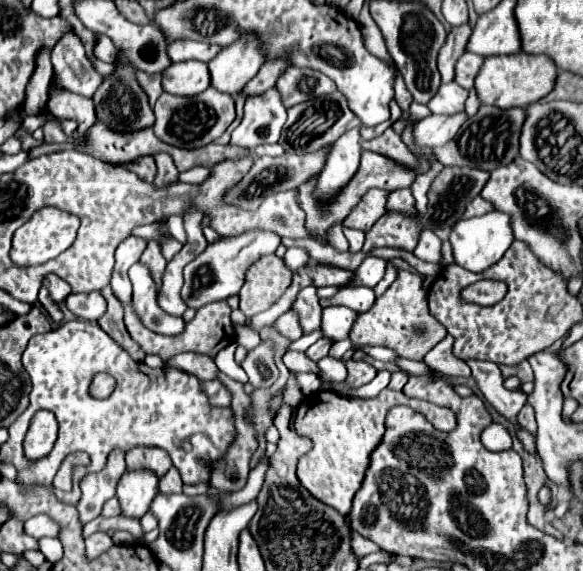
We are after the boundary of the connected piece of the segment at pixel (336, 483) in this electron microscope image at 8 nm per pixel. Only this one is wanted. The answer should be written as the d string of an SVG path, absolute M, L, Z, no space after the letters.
M320 390L316 394L306 396L296 412L298 434L308 436L314 442L310 454L302 456L298 462L298 478L302 486L306 486L306 490L314 494L318 500L346 516L352 506L352 494L360 488L364 480L366 468L370 464L370 454L384 436L386 414L394 406L410 406L418 410L436 430L450 432L456 428L456 418L452 410L440 408L424 400L408 398L404 392L382 390L380 396L372 400L352 400L346 396L338 396L332 390Z

